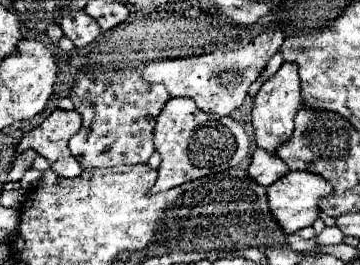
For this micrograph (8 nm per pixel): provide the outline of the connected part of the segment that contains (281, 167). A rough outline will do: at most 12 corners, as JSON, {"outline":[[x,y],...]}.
{"outline":[[256,149],[248,173],[272,185],[288,173],[278,155]]}

